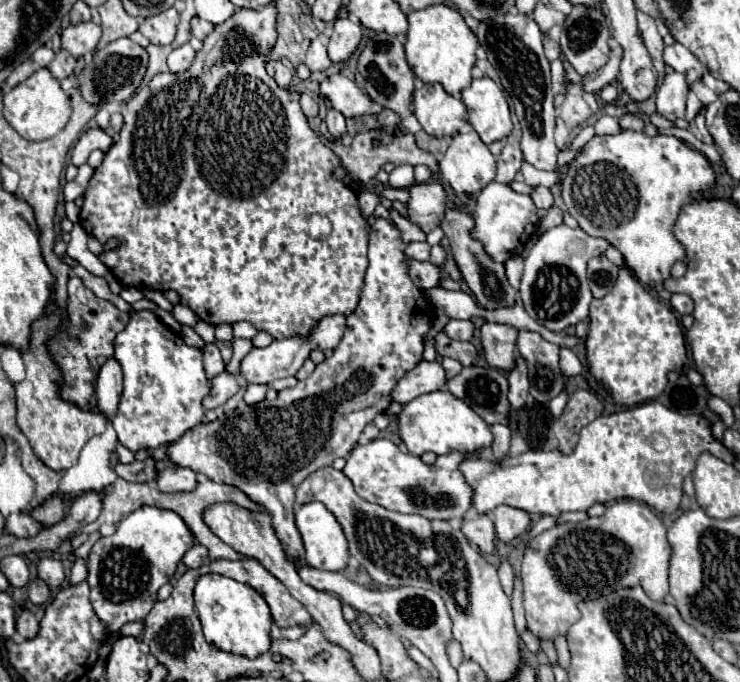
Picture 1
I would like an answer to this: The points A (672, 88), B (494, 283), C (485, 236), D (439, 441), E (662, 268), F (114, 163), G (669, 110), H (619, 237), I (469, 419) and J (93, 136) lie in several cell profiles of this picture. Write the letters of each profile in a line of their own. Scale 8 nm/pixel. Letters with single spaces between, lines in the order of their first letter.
A G
B
C
D I
E H
F
J

